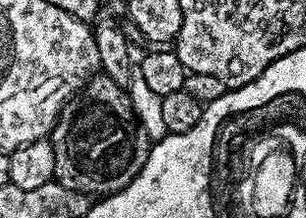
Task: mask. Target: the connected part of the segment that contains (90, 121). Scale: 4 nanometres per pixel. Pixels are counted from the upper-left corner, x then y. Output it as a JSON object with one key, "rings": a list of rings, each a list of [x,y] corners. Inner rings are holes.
{"rings":[[[103,75],[88,78],[83,90],[62,107],[52,129],[54,179],[70,191],[111,195],[122,191],[142,171],[148,149],[140,146],[142,130],[125,88]]]}

